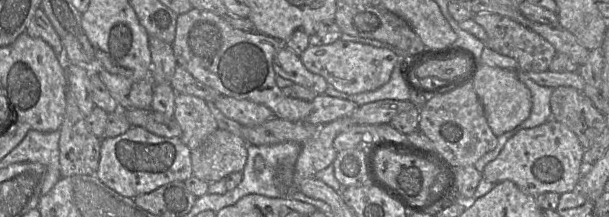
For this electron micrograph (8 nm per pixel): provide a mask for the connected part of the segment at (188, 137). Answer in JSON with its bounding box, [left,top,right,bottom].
[173,93,219,150]

